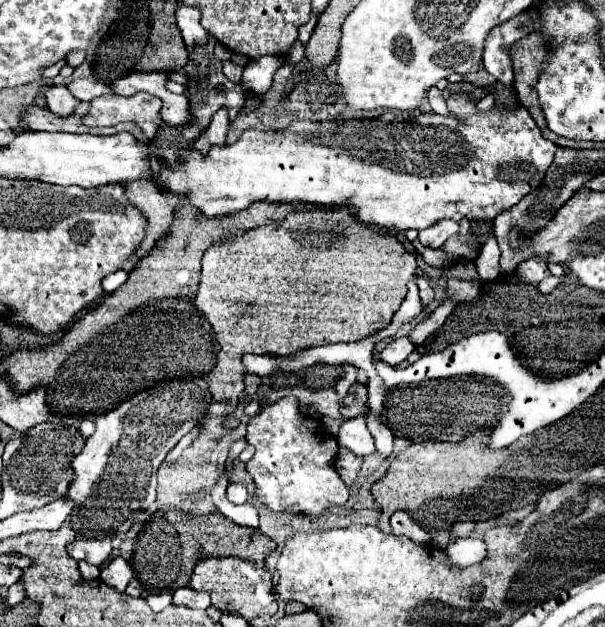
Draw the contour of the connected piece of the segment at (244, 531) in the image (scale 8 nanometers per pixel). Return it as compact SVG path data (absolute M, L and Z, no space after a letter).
M162 509L150 517L146 527L138 535L130 565L134 569L136 579L144 585L148 593L162 593L162 591L174 593L178 587L190 583L196 561L202 561L204 557L224 555L248 561L264 561L274 549L276 543L268 539L264 533L236 525L222 513L186 519L176 509Z

